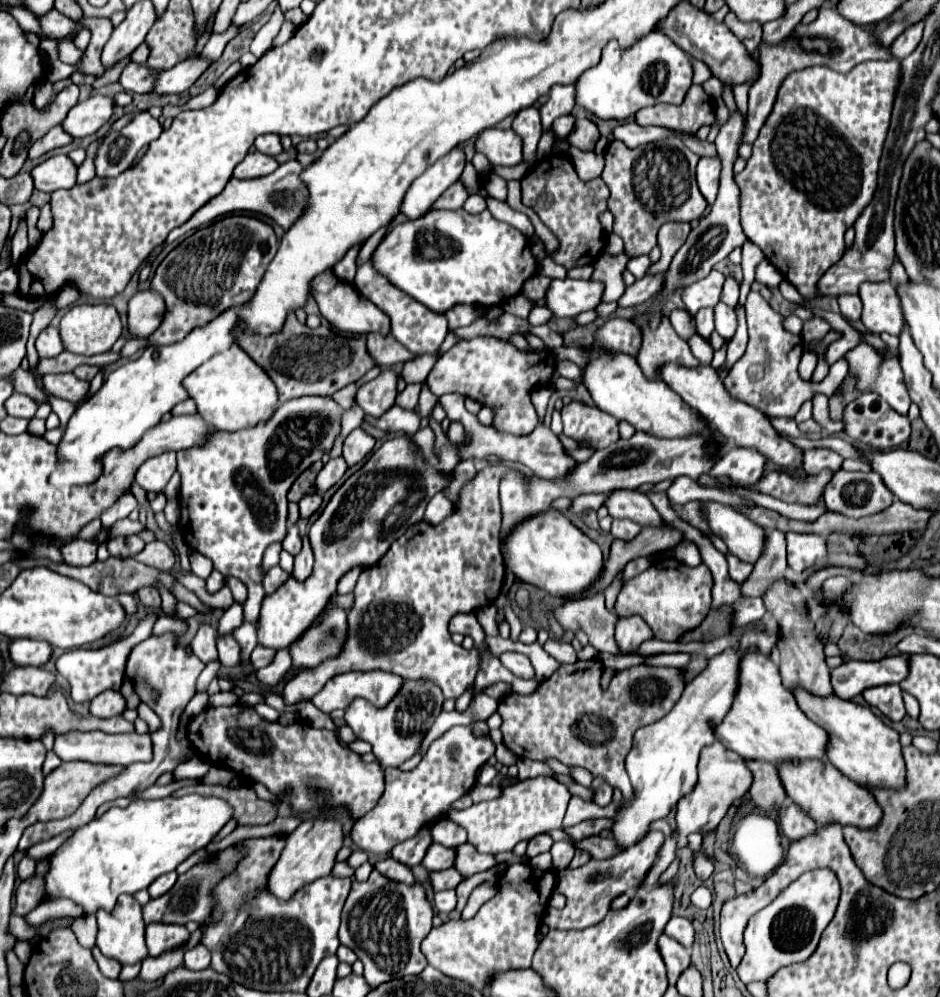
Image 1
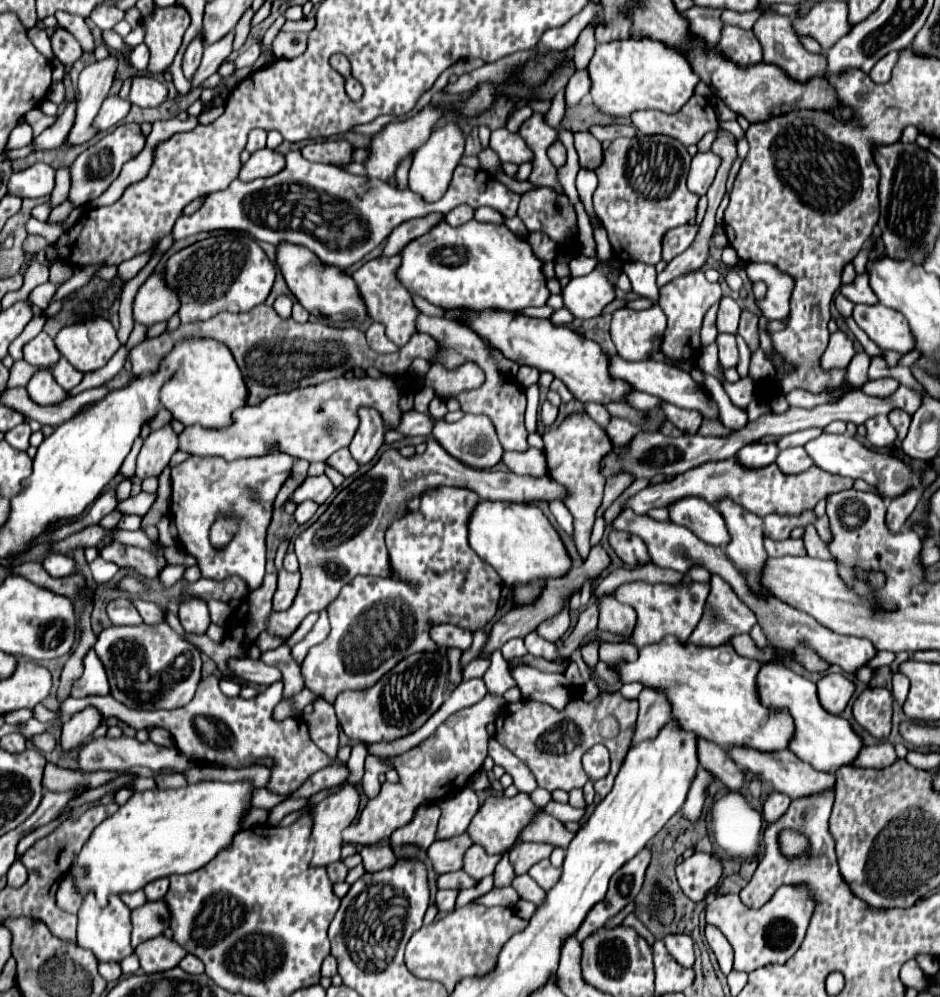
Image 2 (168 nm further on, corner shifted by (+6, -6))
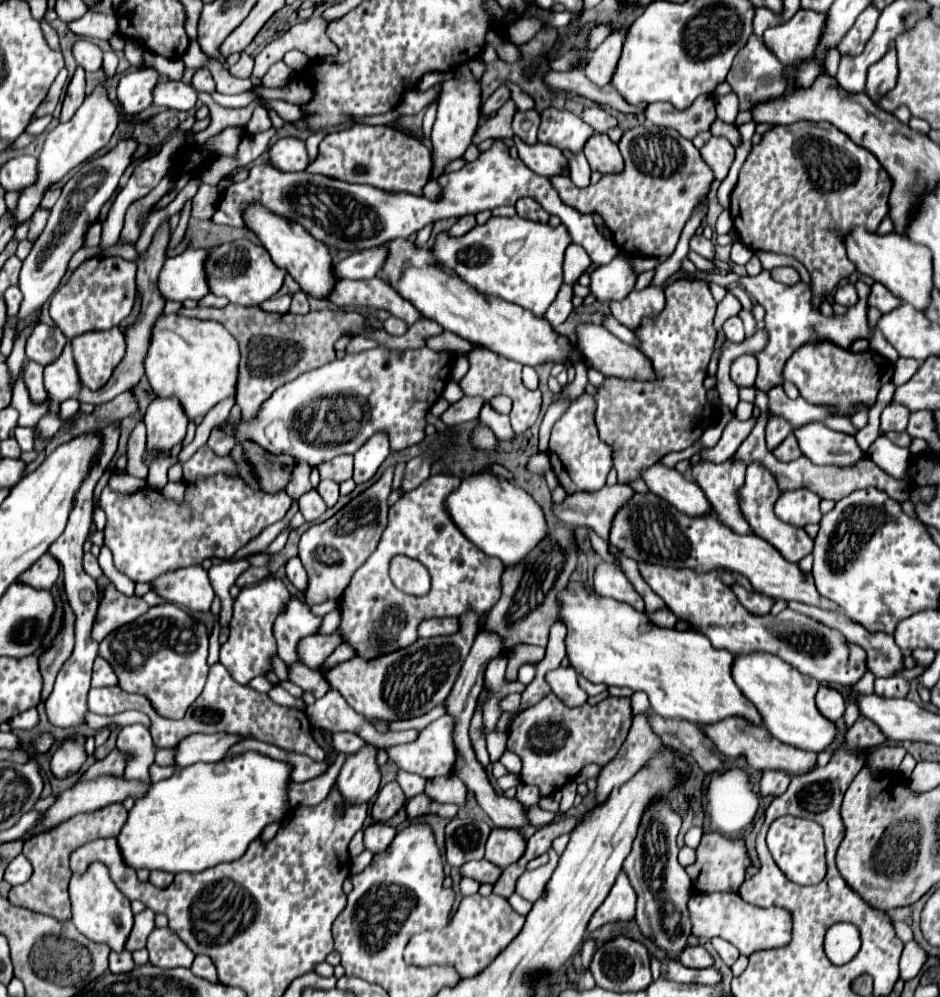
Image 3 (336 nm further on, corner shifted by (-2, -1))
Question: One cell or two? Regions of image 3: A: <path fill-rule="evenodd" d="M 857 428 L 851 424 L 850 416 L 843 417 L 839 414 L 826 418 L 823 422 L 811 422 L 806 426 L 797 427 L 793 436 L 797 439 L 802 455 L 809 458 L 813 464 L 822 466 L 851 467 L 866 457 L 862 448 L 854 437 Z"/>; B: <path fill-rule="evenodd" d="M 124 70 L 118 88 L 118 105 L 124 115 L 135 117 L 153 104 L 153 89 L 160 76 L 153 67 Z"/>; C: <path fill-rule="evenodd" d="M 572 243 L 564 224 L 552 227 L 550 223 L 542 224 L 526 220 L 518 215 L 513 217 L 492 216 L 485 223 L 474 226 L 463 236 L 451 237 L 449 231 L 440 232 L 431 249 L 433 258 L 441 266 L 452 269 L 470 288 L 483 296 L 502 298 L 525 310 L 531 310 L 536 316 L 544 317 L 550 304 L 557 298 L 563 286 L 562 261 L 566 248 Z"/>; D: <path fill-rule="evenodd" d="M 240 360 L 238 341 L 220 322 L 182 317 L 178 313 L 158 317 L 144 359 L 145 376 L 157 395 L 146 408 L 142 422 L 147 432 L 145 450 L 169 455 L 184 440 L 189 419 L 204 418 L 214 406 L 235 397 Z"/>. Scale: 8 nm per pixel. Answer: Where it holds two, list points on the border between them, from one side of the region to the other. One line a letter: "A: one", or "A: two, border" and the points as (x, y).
A: two, border (823, 422), (827, 427), (853, 435)
B: one
C: one
D: two, border (157, 397), (175, 397), (189, 418)

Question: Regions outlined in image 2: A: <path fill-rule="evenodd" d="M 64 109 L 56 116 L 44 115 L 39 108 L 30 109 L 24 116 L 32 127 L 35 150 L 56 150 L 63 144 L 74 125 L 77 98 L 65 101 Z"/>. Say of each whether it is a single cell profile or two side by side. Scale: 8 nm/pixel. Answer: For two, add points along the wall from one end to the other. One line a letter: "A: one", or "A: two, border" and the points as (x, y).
A: two, border (57, 115), (52, 124), (33, 138)

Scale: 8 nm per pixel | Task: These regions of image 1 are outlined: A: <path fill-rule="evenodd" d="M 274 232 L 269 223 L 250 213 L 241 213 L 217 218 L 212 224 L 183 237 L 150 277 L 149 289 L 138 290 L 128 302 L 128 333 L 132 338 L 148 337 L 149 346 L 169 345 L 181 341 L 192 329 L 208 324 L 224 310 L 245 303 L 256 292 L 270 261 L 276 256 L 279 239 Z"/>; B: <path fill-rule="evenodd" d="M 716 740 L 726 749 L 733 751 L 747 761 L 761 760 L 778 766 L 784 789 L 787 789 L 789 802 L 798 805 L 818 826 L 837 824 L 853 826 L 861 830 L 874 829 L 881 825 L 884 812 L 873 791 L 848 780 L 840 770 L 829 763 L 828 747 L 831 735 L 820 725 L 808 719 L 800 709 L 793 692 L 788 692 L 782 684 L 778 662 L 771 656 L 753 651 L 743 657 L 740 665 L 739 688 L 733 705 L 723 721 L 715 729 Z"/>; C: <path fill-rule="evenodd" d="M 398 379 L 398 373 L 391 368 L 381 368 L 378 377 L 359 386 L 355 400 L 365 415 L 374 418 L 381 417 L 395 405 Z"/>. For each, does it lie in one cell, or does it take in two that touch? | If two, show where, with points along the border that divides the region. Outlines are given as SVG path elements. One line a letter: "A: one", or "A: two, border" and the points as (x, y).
A: two, border (149, 288), (162, 297), (164, 309), (158, 326), (147, 336)
B: two, border (828, 762), (808, 759), (798, 763), (782, 763), (778, 766)
C: one

